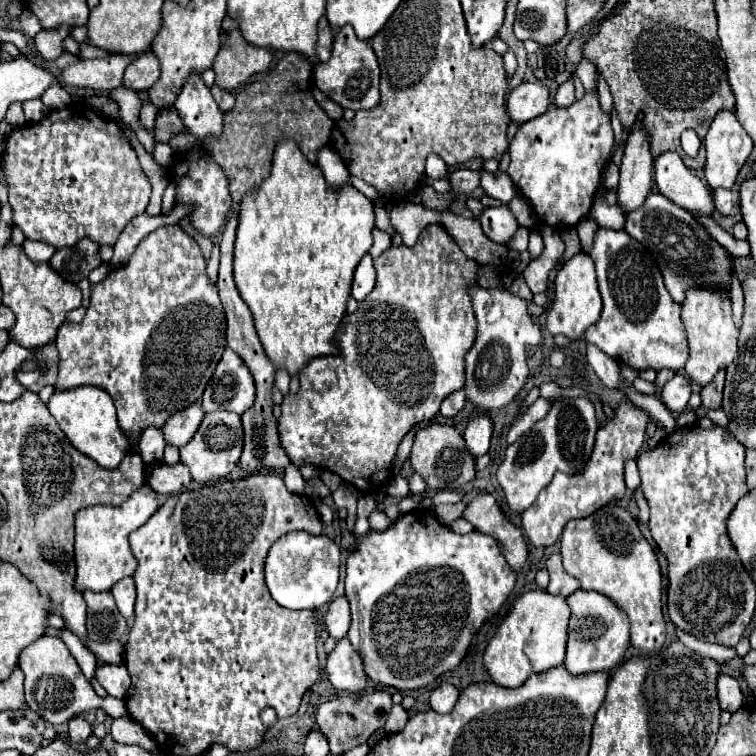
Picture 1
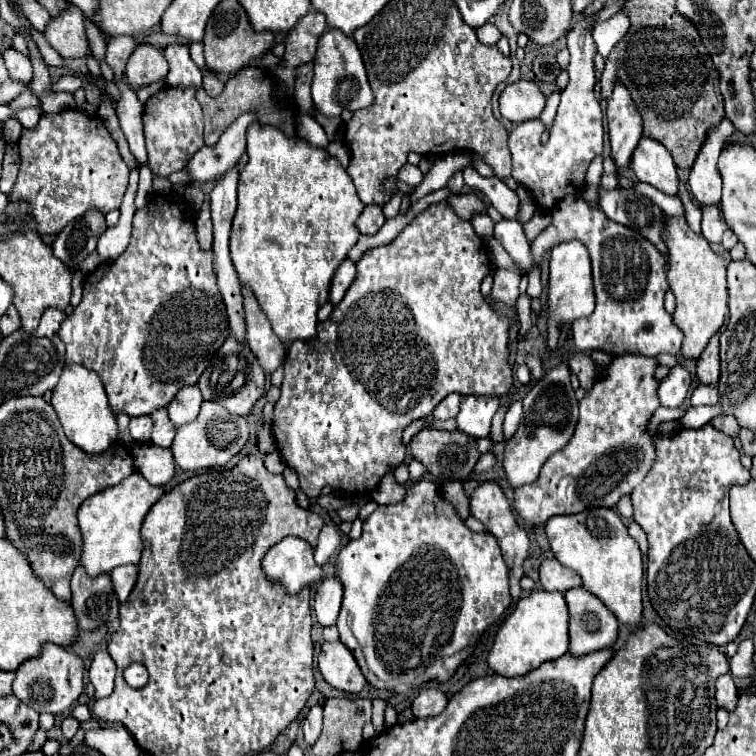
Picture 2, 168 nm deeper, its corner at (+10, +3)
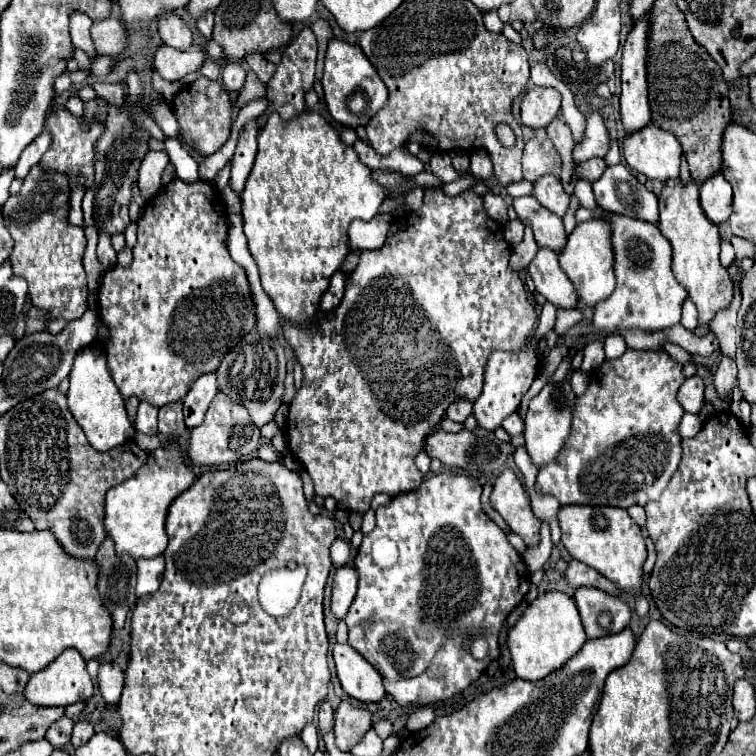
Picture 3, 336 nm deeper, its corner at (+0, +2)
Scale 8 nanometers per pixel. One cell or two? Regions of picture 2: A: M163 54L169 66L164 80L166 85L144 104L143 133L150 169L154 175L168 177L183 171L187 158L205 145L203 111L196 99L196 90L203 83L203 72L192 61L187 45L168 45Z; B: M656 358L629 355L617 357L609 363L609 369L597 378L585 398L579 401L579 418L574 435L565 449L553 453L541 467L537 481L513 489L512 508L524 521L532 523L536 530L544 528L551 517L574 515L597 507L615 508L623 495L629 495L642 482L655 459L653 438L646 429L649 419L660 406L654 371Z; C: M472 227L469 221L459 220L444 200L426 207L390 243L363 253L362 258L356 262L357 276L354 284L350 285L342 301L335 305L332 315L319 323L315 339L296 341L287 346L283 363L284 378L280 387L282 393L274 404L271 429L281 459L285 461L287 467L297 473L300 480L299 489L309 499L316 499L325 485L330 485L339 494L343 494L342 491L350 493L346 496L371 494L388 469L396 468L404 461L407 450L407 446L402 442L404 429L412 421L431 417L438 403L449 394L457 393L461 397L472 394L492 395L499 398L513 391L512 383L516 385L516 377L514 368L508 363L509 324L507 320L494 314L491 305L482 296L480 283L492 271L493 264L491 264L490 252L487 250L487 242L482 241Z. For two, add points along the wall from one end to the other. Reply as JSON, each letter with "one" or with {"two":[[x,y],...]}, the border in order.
{"A":{"two":[[166,85],[184,90],[195,90]]},"B":"one","C":"one"}

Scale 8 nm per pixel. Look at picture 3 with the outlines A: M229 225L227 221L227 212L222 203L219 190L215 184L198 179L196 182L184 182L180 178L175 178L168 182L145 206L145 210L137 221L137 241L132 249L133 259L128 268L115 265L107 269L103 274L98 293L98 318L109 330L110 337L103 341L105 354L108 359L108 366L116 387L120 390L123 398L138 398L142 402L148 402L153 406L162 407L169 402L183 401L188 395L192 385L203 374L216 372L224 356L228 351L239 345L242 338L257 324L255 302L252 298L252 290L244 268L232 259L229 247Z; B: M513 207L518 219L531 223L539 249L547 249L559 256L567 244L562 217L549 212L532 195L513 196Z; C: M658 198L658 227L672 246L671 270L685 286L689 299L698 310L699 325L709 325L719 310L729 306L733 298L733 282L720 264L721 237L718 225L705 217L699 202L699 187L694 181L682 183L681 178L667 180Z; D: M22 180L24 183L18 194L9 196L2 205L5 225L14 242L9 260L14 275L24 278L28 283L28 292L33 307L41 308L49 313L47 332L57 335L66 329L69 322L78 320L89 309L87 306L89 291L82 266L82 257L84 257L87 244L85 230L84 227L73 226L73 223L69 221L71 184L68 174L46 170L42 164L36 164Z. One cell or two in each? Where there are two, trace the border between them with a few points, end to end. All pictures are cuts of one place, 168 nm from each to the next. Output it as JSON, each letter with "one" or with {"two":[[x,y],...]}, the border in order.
{"A":"one","B":"one","C":"one","D":"one"}

